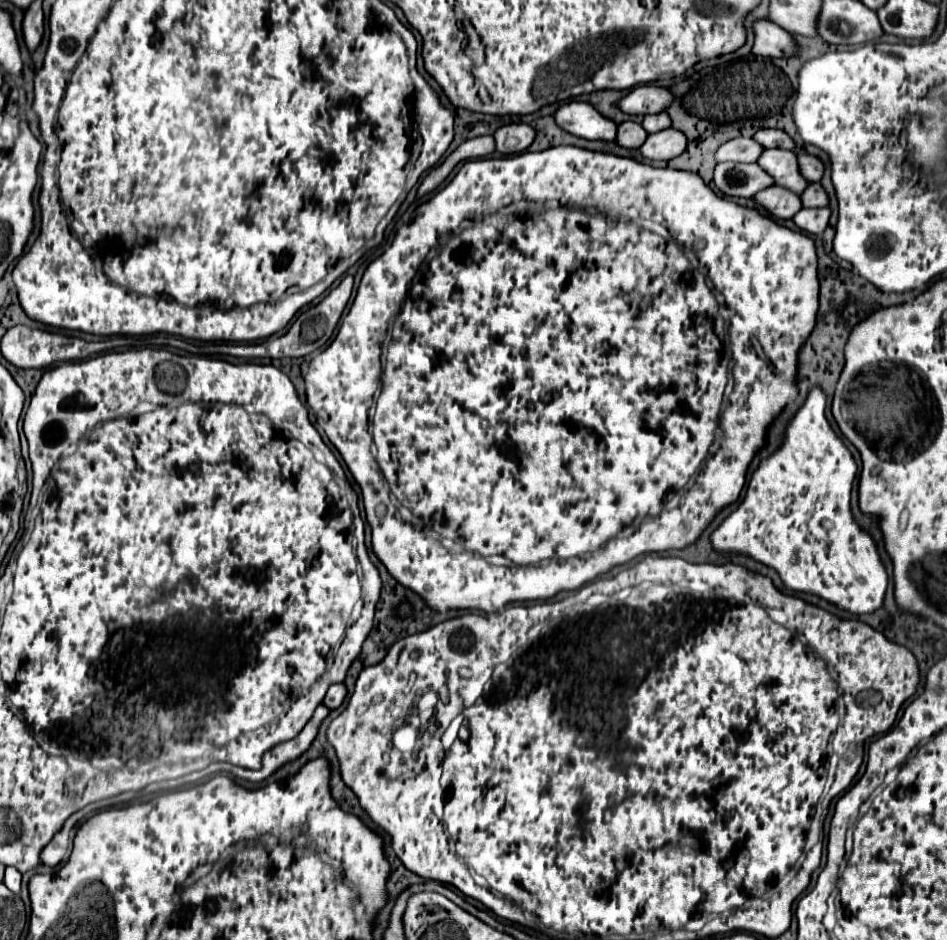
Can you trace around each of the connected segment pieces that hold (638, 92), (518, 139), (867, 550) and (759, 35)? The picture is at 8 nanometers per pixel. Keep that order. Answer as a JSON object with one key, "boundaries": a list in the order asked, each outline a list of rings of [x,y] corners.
{"boundaries":[[[[645,84],[645,86],[633,88],[627,96],[623,96],[617,102],[617,106],[625,114],[643,114],[645,116],[645,114],[663,112],[671,100],[673,100],[673,96],[669,94],[667,88]]],[[[509,124],[501,126],[493,138],[499,154],[519,154],[531,146],[535,130],[529,124]]],[[[813,386],[805,398],[805,406],[801,406],[801,410],[797,410],[795,416],[787,422],[783,444],[759,462],[759,466],[751,474],[751,486],[743,502],[711,534],[711,544],[717,552],[743,554],[773,568],[785,588],[793,592],[815,594],[849,614],[873,614],[885,602],[889,578],[881,556],[877,554],[873,536],[861,530],[861,526],[853,518],[851,490],[857,475],[857,464],[843,440],[827,422],[825,404],[825,390]]],[[[755,20],[753,34],[755,34],[755,42],[751,52],[757,56],[777,58],[793,50],[793,36],[769,20]]]]}

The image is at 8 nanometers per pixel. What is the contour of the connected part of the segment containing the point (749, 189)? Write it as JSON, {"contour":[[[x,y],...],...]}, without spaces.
{"contour":[[[723,162],[715,166],[715,186],[727,196],[751,198],[771,184],[775,184],[773,178],[757,164]]]}

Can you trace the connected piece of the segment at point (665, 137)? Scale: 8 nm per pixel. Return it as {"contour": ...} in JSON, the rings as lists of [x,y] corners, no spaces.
{"contour":[[[667,128],[655,134],[649,134],[647,140],[643,142],[643,146],[639,148],[639,152],[647,158],[647,160],[671,160],[675,156],[679,156],[685,150],[687,142],[685,136],[679,130]]]}

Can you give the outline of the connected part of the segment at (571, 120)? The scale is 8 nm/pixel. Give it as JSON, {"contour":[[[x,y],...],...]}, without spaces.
{"contour":[[[567,102],[561,104],[555,112],[555,122],[565,132],[585,138],[585,140],[615,140],[617,124],[603,118],[587,102]]]}

